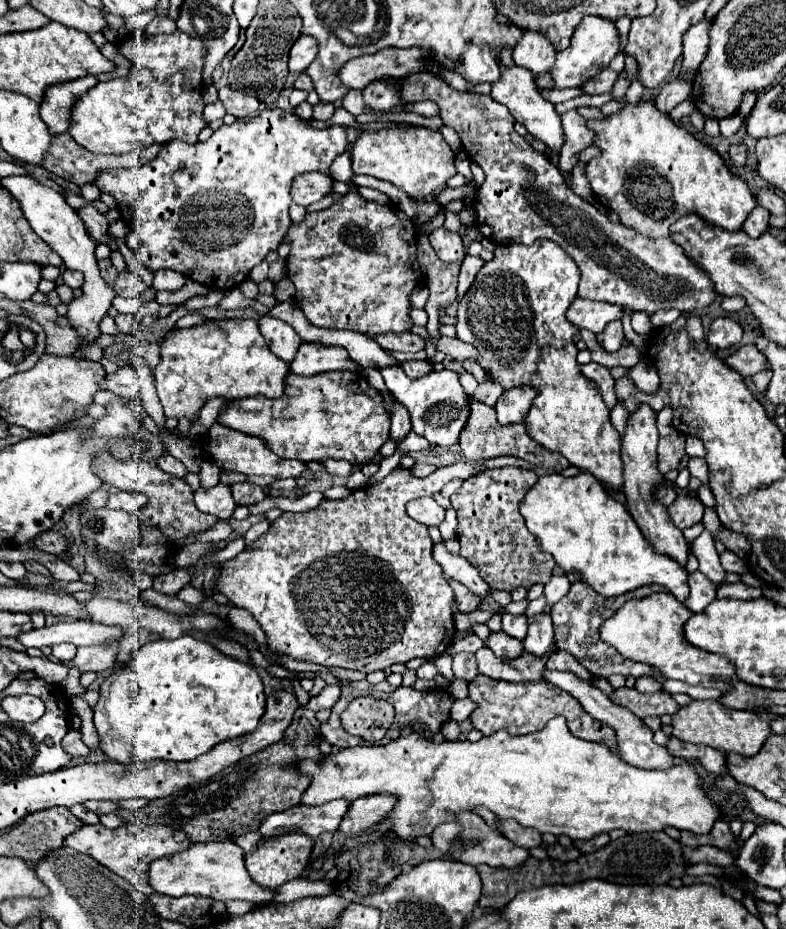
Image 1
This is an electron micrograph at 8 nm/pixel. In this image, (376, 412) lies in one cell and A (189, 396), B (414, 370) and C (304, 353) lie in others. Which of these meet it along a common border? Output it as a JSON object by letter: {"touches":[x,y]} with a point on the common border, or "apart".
{"A":{"touches":[264,395]},"B":"apart","C":{"touches":[323,371]}}

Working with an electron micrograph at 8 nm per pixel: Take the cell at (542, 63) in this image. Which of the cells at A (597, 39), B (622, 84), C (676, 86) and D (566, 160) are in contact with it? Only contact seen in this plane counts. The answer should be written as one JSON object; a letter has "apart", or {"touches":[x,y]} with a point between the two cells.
{"A":{"touches":[554,63]},"B":"apart","C":"apart","D":"apart"}

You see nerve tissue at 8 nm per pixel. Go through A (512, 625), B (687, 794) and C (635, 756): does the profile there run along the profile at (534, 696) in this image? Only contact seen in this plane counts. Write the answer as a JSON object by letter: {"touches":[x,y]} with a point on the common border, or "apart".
{"A":"apart","B":{"touches":[545,725]},"C":{"touches":[586,711]}}

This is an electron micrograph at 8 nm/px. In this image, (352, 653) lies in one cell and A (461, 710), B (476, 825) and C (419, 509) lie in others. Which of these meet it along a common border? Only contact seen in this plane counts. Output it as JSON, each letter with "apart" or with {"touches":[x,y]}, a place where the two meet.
{"A":"apart","B":"apart","C":{"touches":[411,516]}}

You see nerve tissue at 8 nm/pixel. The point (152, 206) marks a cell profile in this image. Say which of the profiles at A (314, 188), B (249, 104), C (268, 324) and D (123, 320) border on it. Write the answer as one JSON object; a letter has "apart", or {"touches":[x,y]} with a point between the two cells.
{"A":{"touches":[303,173]},"B":{"touches":[249,117]},"C":"apart","D":"apart"}

